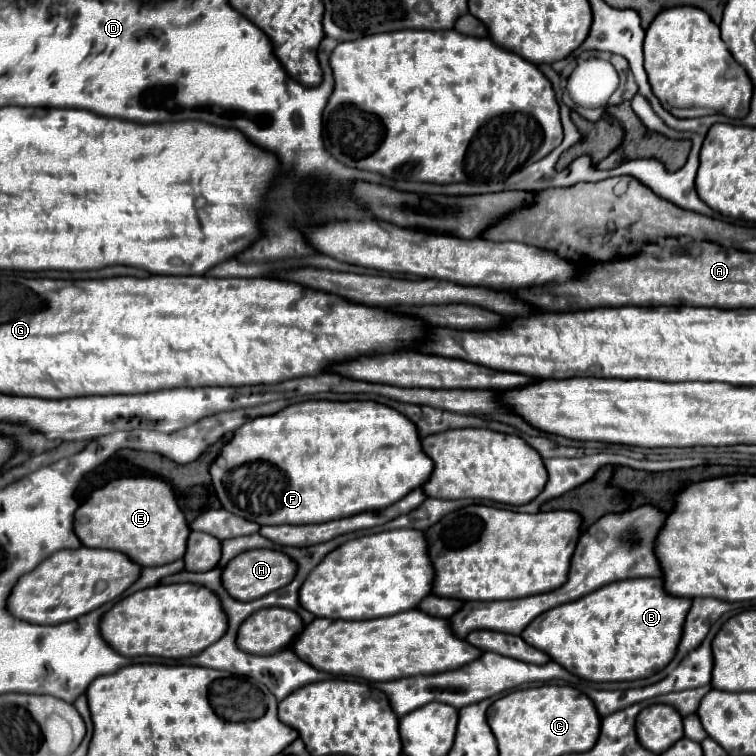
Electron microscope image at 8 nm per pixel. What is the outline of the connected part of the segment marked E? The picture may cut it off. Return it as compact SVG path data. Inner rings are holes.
M123 477L107 483L101 489L95 489L85 503L79 505L75 511L75 523L73 523L75 535L79 541L87 547L101 547L101 549L113 549L129 555L129 559L141 567L149 565L167 565L183 557L187 547L187 535L191 533L185 517L175 501L175 495L171 487L165 481L151 479L151 477Z

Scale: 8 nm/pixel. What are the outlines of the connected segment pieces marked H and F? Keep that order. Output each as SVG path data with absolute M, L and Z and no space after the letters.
M251 549L251 551L239 553L223 567L223 587L237 601L253 601L253 599L259 599L259 597L287 585L287 581L291 581L291 577L295 577L295 569L297 569L295 561L291 561L291 557L287 557L281 551Z
M303 401L303 403L289 405L273 415L255 417L255 419L247 421L247 425L243 425L243 429L237 429L233 433L233 439L221 447L217 459L209 465L211 485L217 493L217 499L221 501L223 509L227 509L247 521L255 521L259 525L283 525L283 523L307 525L307 523L319 523L319 521L333 521L335 517L351 517L351 513L383 509L383 507L399 501L399 497L405 497L411 489L417 489L419 485L423 485L429 479L431 471L433 471L433 461L423 453L415 425L407 417L397 413L395 409L381 405L381 403L373 403L373 401L345 401L345 403L341 403L341 401Z

